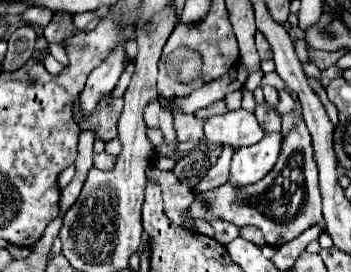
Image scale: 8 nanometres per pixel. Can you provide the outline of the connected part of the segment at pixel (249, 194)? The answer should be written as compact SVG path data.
M300 120L298 124L292 126L292 130L284 140L284 148L282 148L282 156L278 158L278 164L260 182L242 188L236 188L232 184L222 184L214 190L194 192L196 200L198 194L202 194L202 200L208 204L208 212L204 218L206 222L226 220L240 228L256 226L262 230L264 240L270 246L282 246L288 240L294 240L304 230L318 224L322 218L318 168L314 164L312 140L306 122Z

